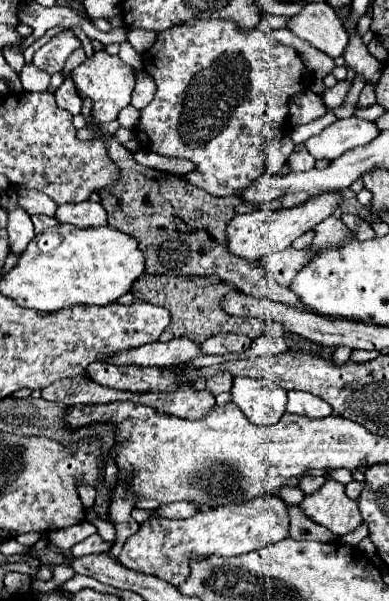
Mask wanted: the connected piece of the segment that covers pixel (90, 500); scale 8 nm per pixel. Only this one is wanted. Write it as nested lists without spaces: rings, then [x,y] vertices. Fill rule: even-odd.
[[[81,485],[81,487],[79,487],[79,497],[81,497],[81,501],[83,501],[85,509],[89,509],[89,507],[93,507],[93,505],[95,505],[95,497],[97,497],[97,491],[95,491],[95,487],[87,487],[87,485]]]

